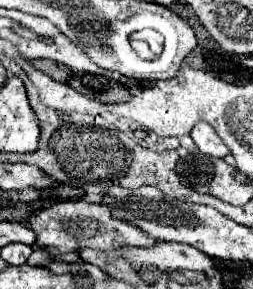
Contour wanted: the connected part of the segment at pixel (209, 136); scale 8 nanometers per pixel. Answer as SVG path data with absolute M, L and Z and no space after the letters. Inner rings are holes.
M200 121L200 123L192 129L190 137L194 139L194 143L198 145L200 153L204 153L204 155L222 157L222 159L224 159L224 157L230 153L228 147L224 145L224 141L216 135L216 131L214 131L208 123L204 123L204 121Z

